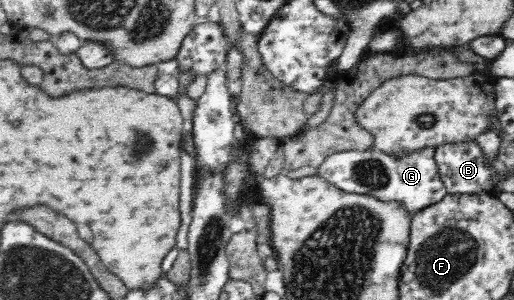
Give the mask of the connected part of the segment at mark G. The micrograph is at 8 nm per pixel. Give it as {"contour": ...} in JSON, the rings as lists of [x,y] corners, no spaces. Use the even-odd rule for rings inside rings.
{"contour":[[[434,146],[421,147],[405,154],[389,154],[374,148],[339,150],[325,157],[317,167],[317,173],[348,193],[375,197],[386,204],[400,204],[408,215],[414,216],[417,211],[446,197],[447,189],[438,170],[435,153]]]}

